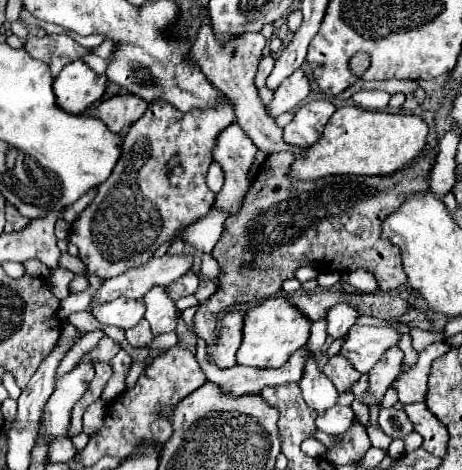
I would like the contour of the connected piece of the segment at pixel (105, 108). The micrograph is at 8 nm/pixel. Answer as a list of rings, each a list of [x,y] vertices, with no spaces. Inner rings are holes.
[[[120,92],[108,100],[104,100],[98,108],[88,110],[88,116],[96,116],[102,122],[106,122],[106,126],[112,132],[122,132],[122,128],[130,128],[144,112],[148,110],[148,102],[128,94],[128,92]]]

